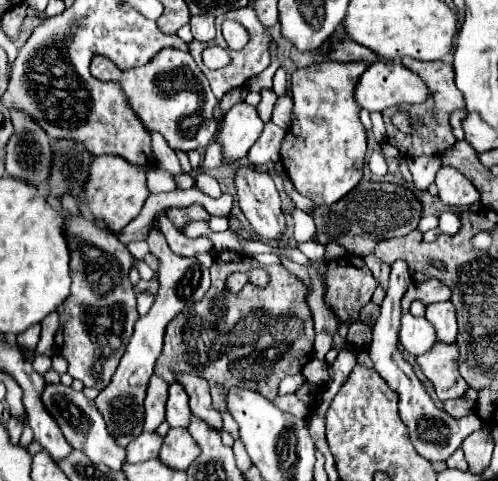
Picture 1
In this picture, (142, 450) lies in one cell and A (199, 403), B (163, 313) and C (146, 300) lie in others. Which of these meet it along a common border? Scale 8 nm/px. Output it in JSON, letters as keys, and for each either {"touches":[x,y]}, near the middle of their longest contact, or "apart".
{"A":"apart","B":{"touches":[134,439]},"C":"apart"}

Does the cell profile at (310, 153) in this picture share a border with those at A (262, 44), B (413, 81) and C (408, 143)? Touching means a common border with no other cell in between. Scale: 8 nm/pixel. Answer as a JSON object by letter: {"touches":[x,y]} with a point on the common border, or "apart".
{"A":"apart","B":{"touches":[355,89]},"C":"apart"}

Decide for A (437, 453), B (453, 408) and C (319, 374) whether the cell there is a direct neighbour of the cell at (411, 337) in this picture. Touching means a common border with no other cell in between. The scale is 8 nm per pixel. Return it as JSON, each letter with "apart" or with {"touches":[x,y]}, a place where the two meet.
{"A":{"touches":[400,329]},"B":"apart","C":"apart"}

